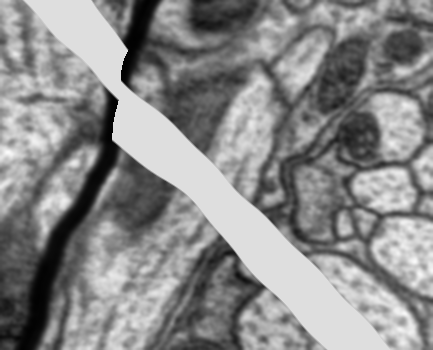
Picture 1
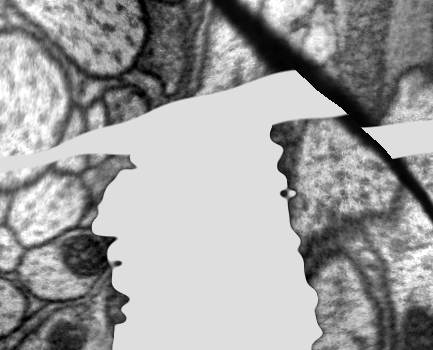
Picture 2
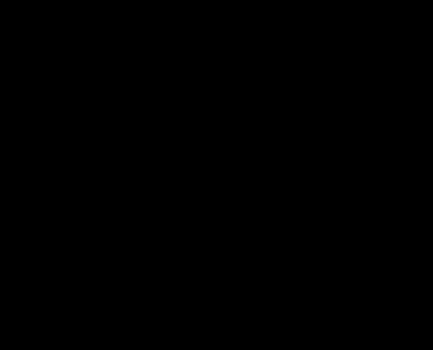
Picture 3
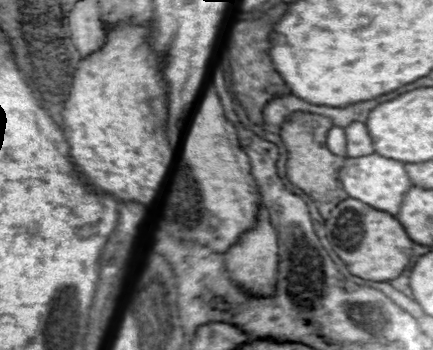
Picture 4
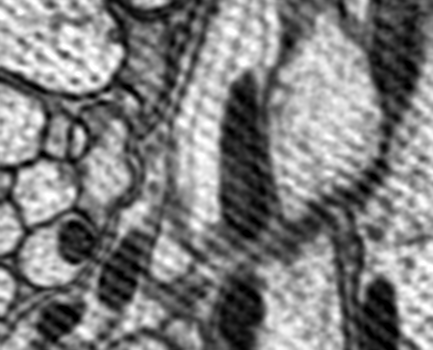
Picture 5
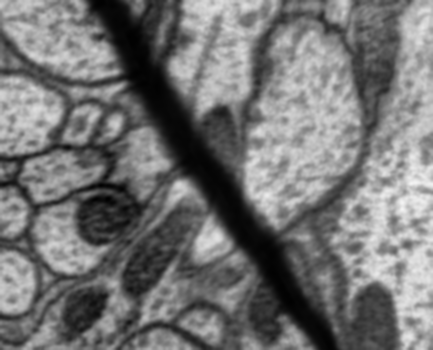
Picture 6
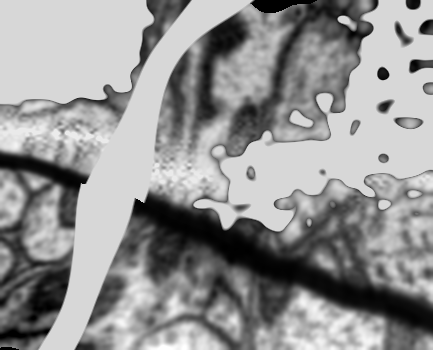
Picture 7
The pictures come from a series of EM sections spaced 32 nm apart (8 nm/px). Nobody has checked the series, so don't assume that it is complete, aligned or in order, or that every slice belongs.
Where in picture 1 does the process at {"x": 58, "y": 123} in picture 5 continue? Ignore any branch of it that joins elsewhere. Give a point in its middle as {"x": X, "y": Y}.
{"x": 364, "y": 219}

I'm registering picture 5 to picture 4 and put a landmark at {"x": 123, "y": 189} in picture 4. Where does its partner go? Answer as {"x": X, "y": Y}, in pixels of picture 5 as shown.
{"x": 338, "y": 192}

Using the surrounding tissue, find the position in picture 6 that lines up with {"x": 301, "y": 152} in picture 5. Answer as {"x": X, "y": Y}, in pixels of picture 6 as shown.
{"x": 275, "y": 183}

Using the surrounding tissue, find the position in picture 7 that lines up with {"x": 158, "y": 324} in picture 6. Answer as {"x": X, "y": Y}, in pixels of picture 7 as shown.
{"x": 187, "y": 320}

